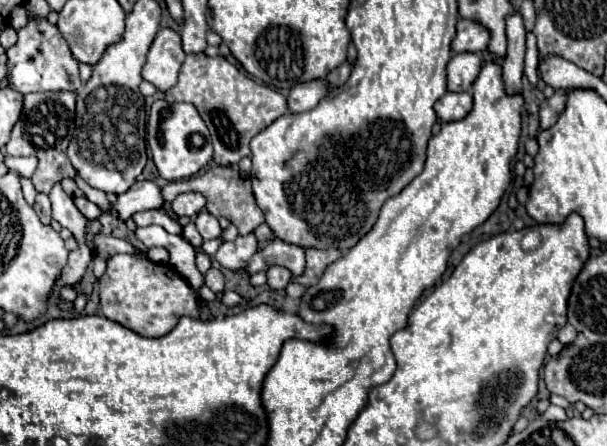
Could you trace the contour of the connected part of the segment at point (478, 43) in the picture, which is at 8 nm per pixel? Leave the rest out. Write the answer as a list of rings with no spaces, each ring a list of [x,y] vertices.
[[[458,19],[456,37],[452,39],[454,53],[482,53],[490,41],[490,33],[480,25],[466,19]]]

